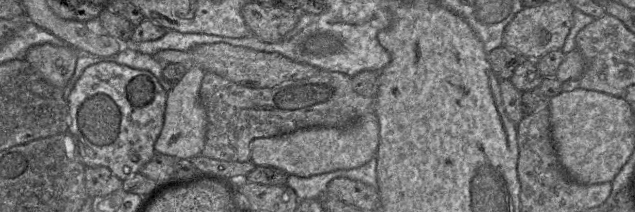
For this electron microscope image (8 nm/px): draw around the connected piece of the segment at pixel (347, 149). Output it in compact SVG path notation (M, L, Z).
M369 113L344 127L311 127L254 139L249 145L250 161L256 166L274 167L305 178L360 167L376 157L378 144L379 124L375 114Z

